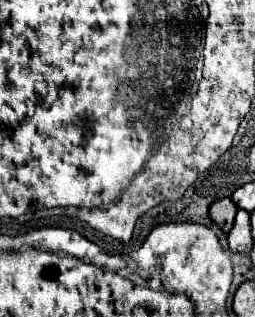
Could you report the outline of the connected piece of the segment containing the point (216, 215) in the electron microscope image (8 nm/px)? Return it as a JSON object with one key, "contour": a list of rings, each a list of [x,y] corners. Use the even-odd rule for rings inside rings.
{"contour":[[[219,199],[209,207],[209,217],[219,225],[221,231],[229,231],[233,227],[233,219],[237,213],[237,205],[231,199]]]}

